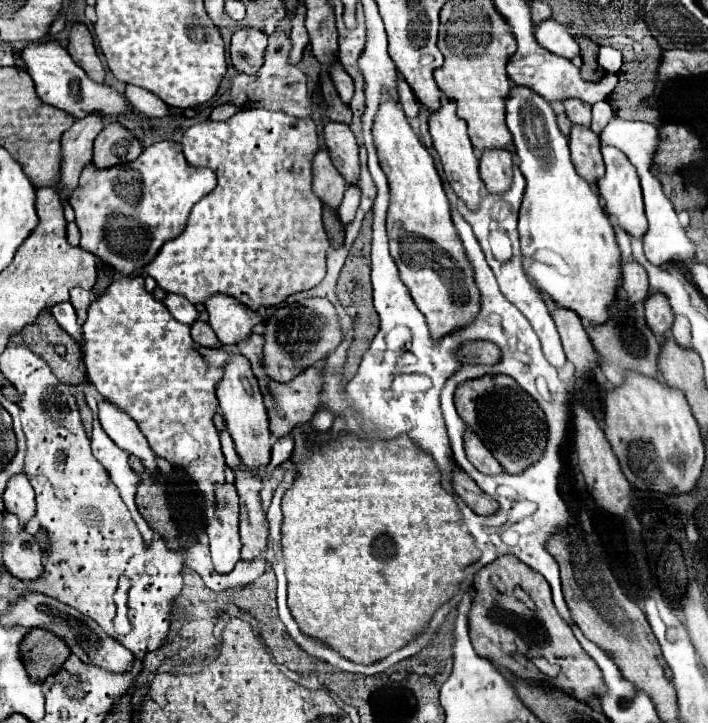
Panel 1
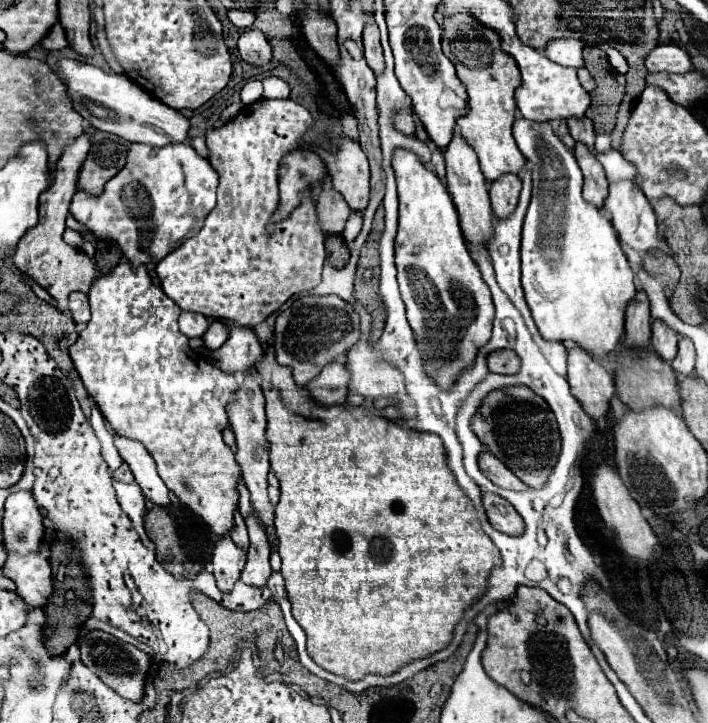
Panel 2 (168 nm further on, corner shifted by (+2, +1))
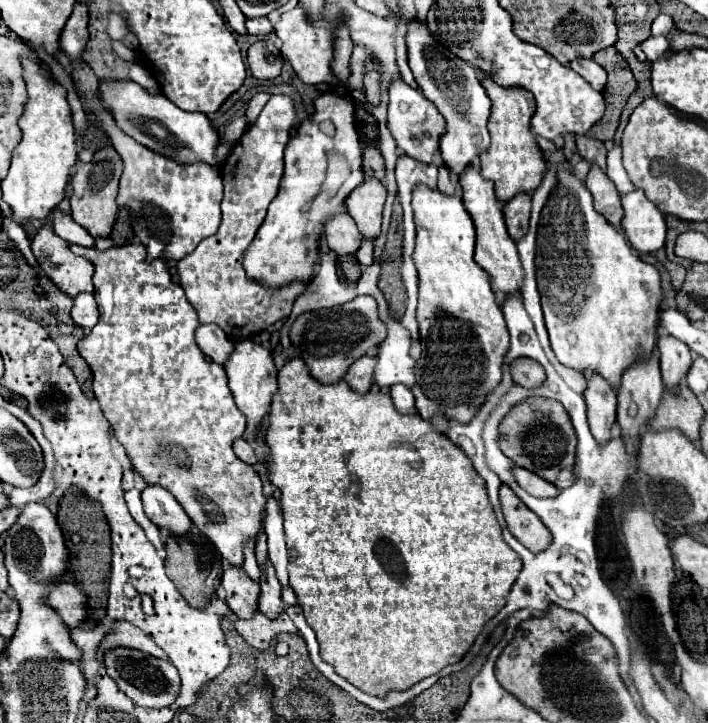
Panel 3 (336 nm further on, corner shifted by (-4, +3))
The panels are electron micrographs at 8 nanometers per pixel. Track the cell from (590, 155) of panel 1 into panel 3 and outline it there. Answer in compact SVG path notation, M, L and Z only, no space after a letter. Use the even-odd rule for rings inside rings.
M592 165L586 177L586 187L594 197L594 209L602 213L610 225L620 229L624 209L620 203L620 195L612 185L612 181L606 177L606 173L602 169L596 169L596 165Z

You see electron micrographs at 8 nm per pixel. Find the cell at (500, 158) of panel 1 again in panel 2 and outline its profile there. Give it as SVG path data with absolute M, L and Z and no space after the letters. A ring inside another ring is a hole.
M504 173L502 179L490 181L490 203L496 217L508 217L510 211L514 211L514 203L518 203L518 191L522 189L522 183L518 175Z

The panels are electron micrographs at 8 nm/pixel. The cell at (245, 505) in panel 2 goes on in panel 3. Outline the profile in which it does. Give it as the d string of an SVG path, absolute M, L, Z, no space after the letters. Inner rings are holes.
M263 528L260 530L260 533L256 540L255 555L259 567L263 568L265 561L268 558L267 536Z

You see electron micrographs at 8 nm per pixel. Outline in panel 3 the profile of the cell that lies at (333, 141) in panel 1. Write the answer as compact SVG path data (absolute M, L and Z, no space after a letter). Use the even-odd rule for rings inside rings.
M368 177L364 185L354 189L348 199L348 213L354 219L364 239L374 241L382 229L382 209L386 201L386 189L378 179Z

